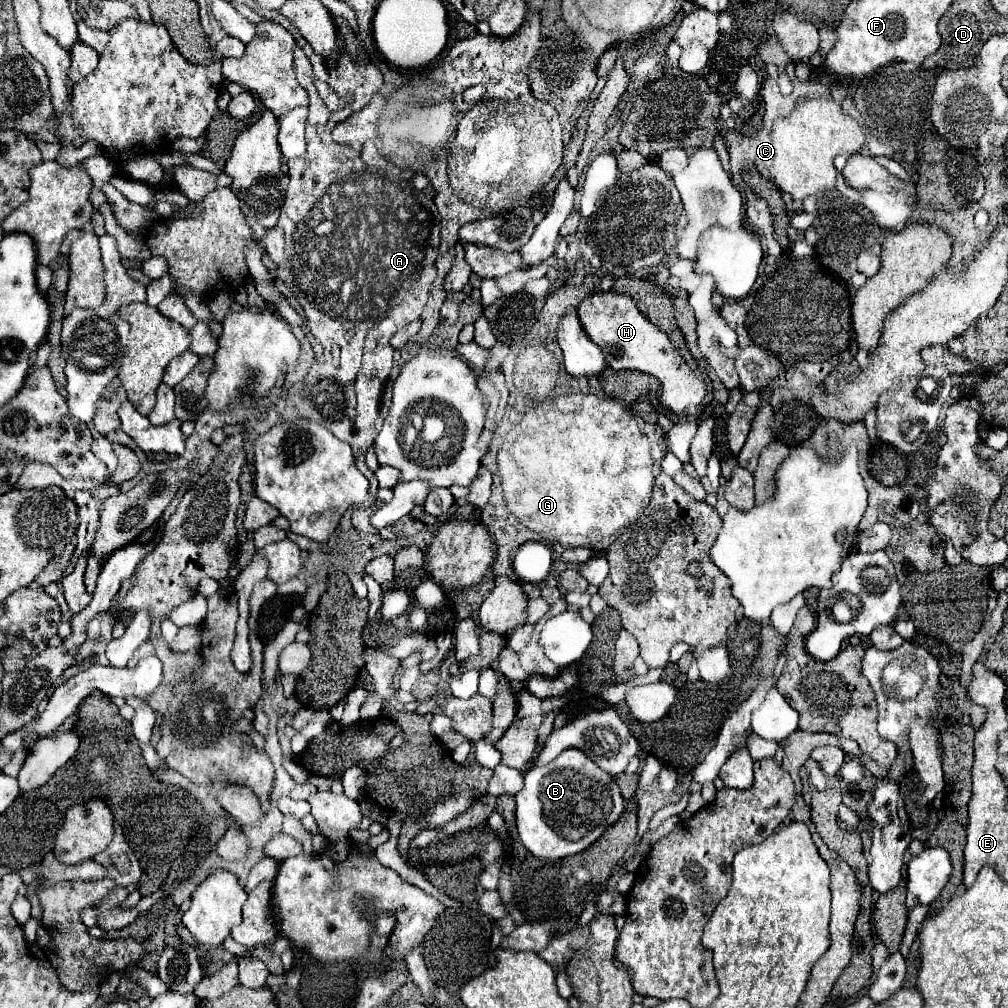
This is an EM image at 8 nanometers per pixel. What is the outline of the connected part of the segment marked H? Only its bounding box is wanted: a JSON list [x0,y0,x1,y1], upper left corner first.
[578,292,714,412]

